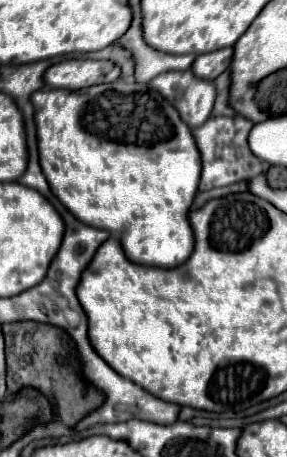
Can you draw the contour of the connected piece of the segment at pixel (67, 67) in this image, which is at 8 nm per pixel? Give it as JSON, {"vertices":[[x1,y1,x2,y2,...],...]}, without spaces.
{"vertices":[[66,59,46,69,44,83,52,89,84,89,98,83,112,83,120,77,120,67,110,61]]}

